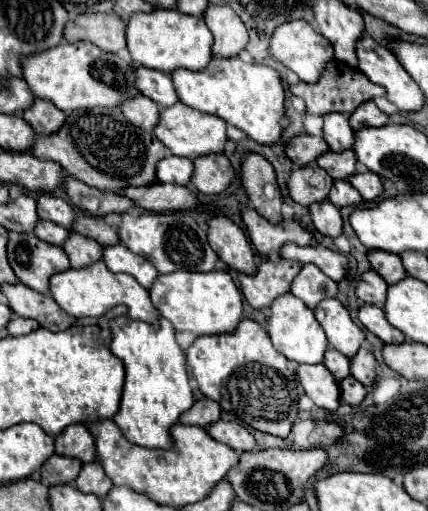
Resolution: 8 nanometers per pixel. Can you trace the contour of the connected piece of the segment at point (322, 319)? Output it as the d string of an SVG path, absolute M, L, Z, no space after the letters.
M322 299L314 307L314 317L322 325L330 347L338 349L342 355L352 357L364 343L364 331L348 317L346 307L338 299Z

